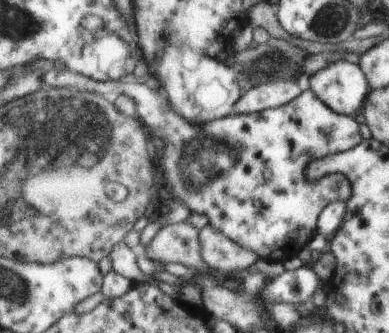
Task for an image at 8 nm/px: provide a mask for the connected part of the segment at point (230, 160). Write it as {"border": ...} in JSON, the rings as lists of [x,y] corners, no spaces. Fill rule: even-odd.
{"border":[[[67,66],[43,72],[42,90],[51,87],[77,87],[115,99],[121,94],[135,102],[137,116],[141,116],[147,126],[165,140],[165,154],[161,160],[163,183],[169,182],[173,195],[185,201],[192,212],[207,214],[213,228],[223,232],[242,247],[255,251],[261,259],[269,262],[283,262],[318,234],[318,220],[327,205],[335,201],[347,202],[351,198],[351,181],[342,173],[330,173],[312,181],[307,175],[309,162],[345,152],[363,142],[357,120],[352,116],[335,112],[320,99],[311,88],[305,90],[289,104],[246,115],[233,114],[208,122],[205,127],[191,124],[185,117],[177,114],[171,106],[168,95],[134,80],[98,81],[77,73]]]}

